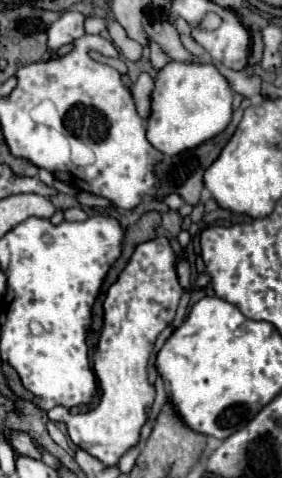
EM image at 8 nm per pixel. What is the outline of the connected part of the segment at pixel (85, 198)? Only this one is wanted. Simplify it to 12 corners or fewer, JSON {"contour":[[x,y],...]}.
{"contour":[[79,193],[81,205],[109,207],[111,201],[93,193]]}

